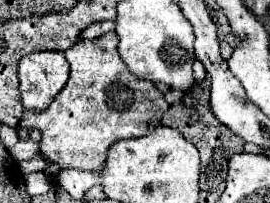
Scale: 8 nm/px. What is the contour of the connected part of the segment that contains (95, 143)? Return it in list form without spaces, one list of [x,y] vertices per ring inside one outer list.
[[[108,32],[94,40],[78,40],[68,48],[66,60],[70,64],[70,80],[54,102],[42,110],[24,110],[20,128],[26,132],[40,130],[42,154],[60,168],[80,168],[98,172],[106,166],[108,148],[114,142],[140,138],[160,126],[168,102],[148,80],[130,74],[116,50],[118,36]]]

